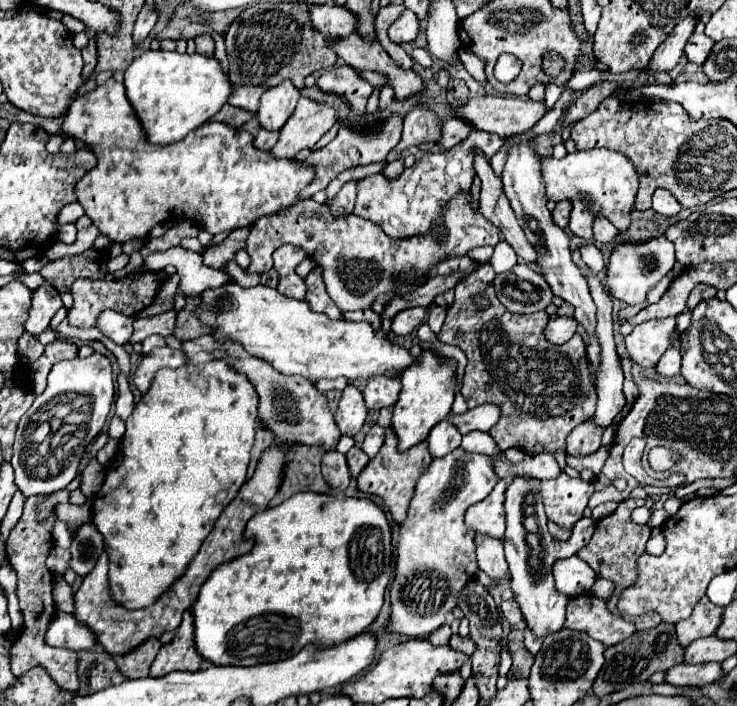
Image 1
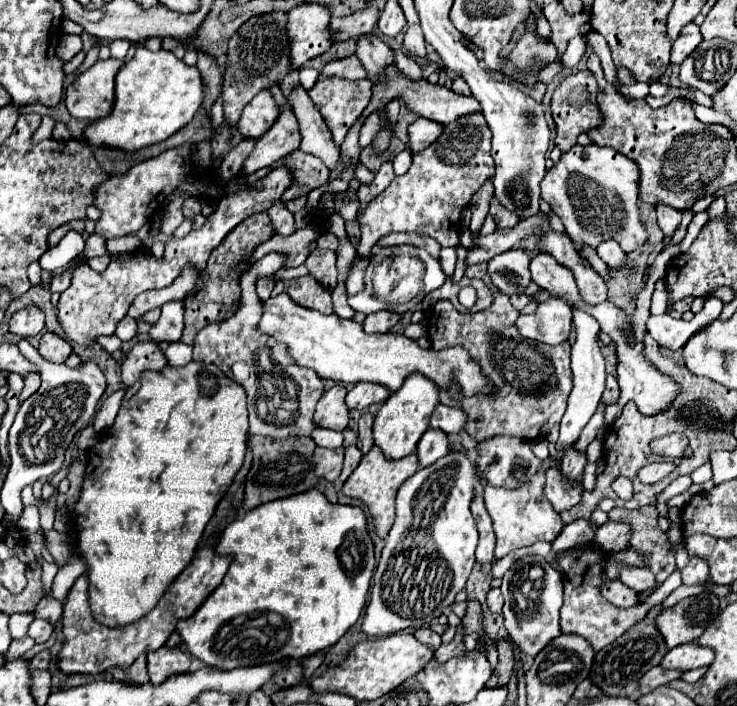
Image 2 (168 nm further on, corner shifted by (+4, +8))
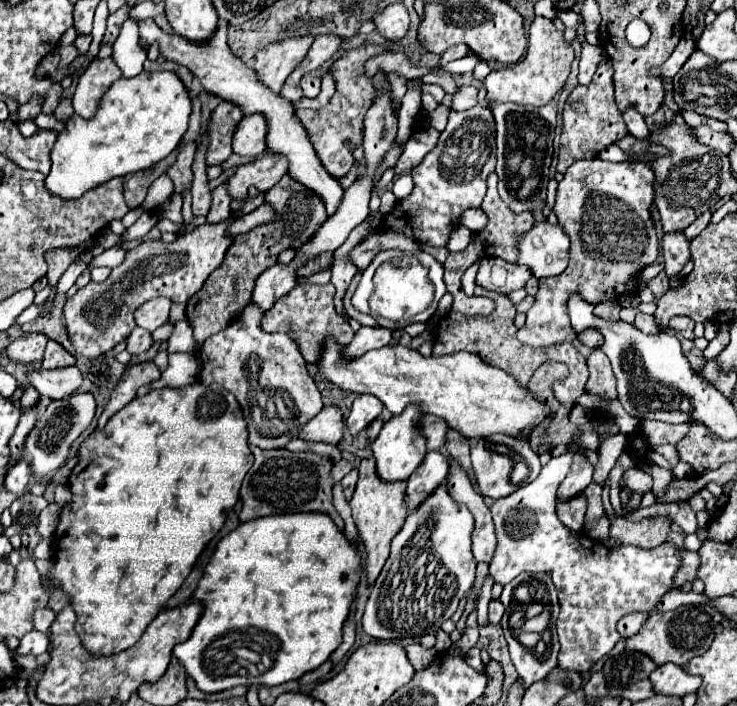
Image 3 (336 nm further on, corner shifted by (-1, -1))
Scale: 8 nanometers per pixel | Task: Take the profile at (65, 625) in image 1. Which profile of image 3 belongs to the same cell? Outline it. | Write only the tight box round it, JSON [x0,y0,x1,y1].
[16,631,50,655]

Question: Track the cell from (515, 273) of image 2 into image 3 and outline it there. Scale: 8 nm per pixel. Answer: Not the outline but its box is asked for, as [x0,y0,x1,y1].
[476,257,532,295]

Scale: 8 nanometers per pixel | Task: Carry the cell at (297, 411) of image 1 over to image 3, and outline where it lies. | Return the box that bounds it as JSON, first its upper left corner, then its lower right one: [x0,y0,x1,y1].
[198,305,324,449]

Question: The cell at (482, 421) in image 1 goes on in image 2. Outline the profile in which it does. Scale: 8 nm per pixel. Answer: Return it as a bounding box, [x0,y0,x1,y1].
[429,404,467,434]

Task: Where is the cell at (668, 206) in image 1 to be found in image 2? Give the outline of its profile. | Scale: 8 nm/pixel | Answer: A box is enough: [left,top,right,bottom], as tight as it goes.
[657,204,681,238]

